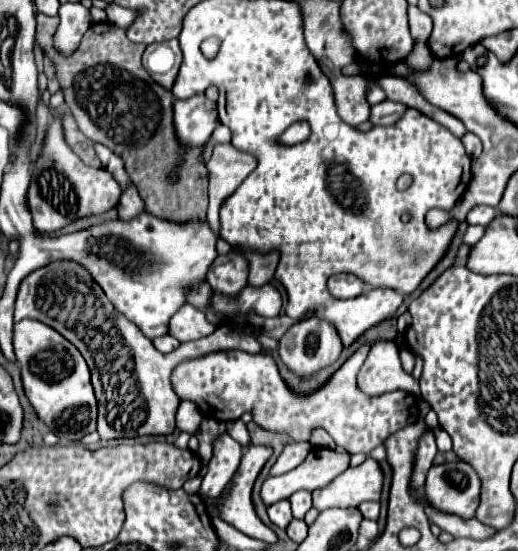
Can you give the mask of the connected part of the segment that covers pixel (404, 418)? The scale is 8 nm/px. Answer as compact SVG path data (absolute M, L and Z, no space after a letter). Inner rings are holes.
M361 347L345 365L331 377L331 381L309 397L293 395L281 379L275 361L267 353L249 355L245 351L219 351L205 357L185 361L175 367L171 383L181 399L193 401L203 417L219 421L235 421L245 411L253 413L253 421L269 431L289 433L293 441L309 441L315 429L325 429L337 445L349 453L373 451L391 433L415 423L419 419L417 399L407 391L391 391L379 397L367 397L357 389L355 377L367 357L369 347Z

